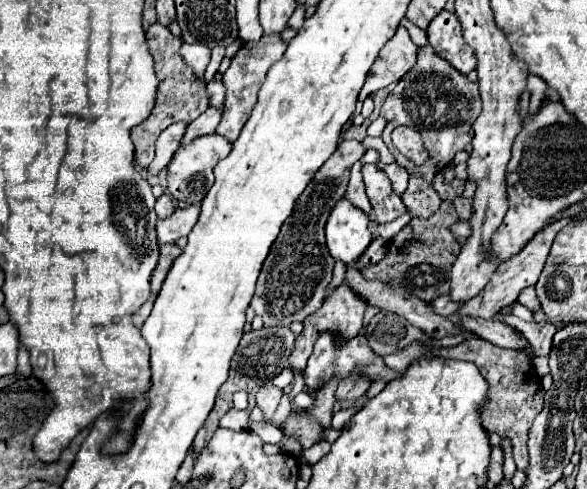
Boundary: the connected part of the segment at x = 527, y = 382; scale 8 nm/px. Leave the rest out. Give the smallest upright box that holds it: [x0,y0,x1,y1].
[425,338,543,470]

